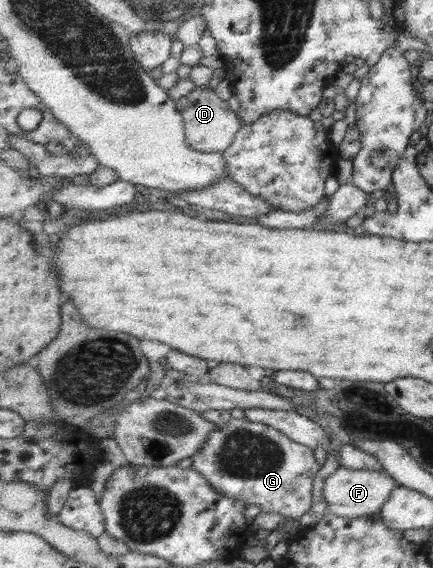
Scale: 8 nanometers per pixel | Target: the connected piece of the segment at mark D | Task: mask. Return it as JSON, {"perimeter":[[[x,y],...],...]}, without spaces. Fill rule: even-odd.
{"perimeter":[[[196,87],[190,94],[179,97],[175,103],[180,114],[183,114],[187,141],[199,151],[226,152],[244,124],[239,113],[230,110],[228,102],[219,98],[218,94],[210,88]]]}

